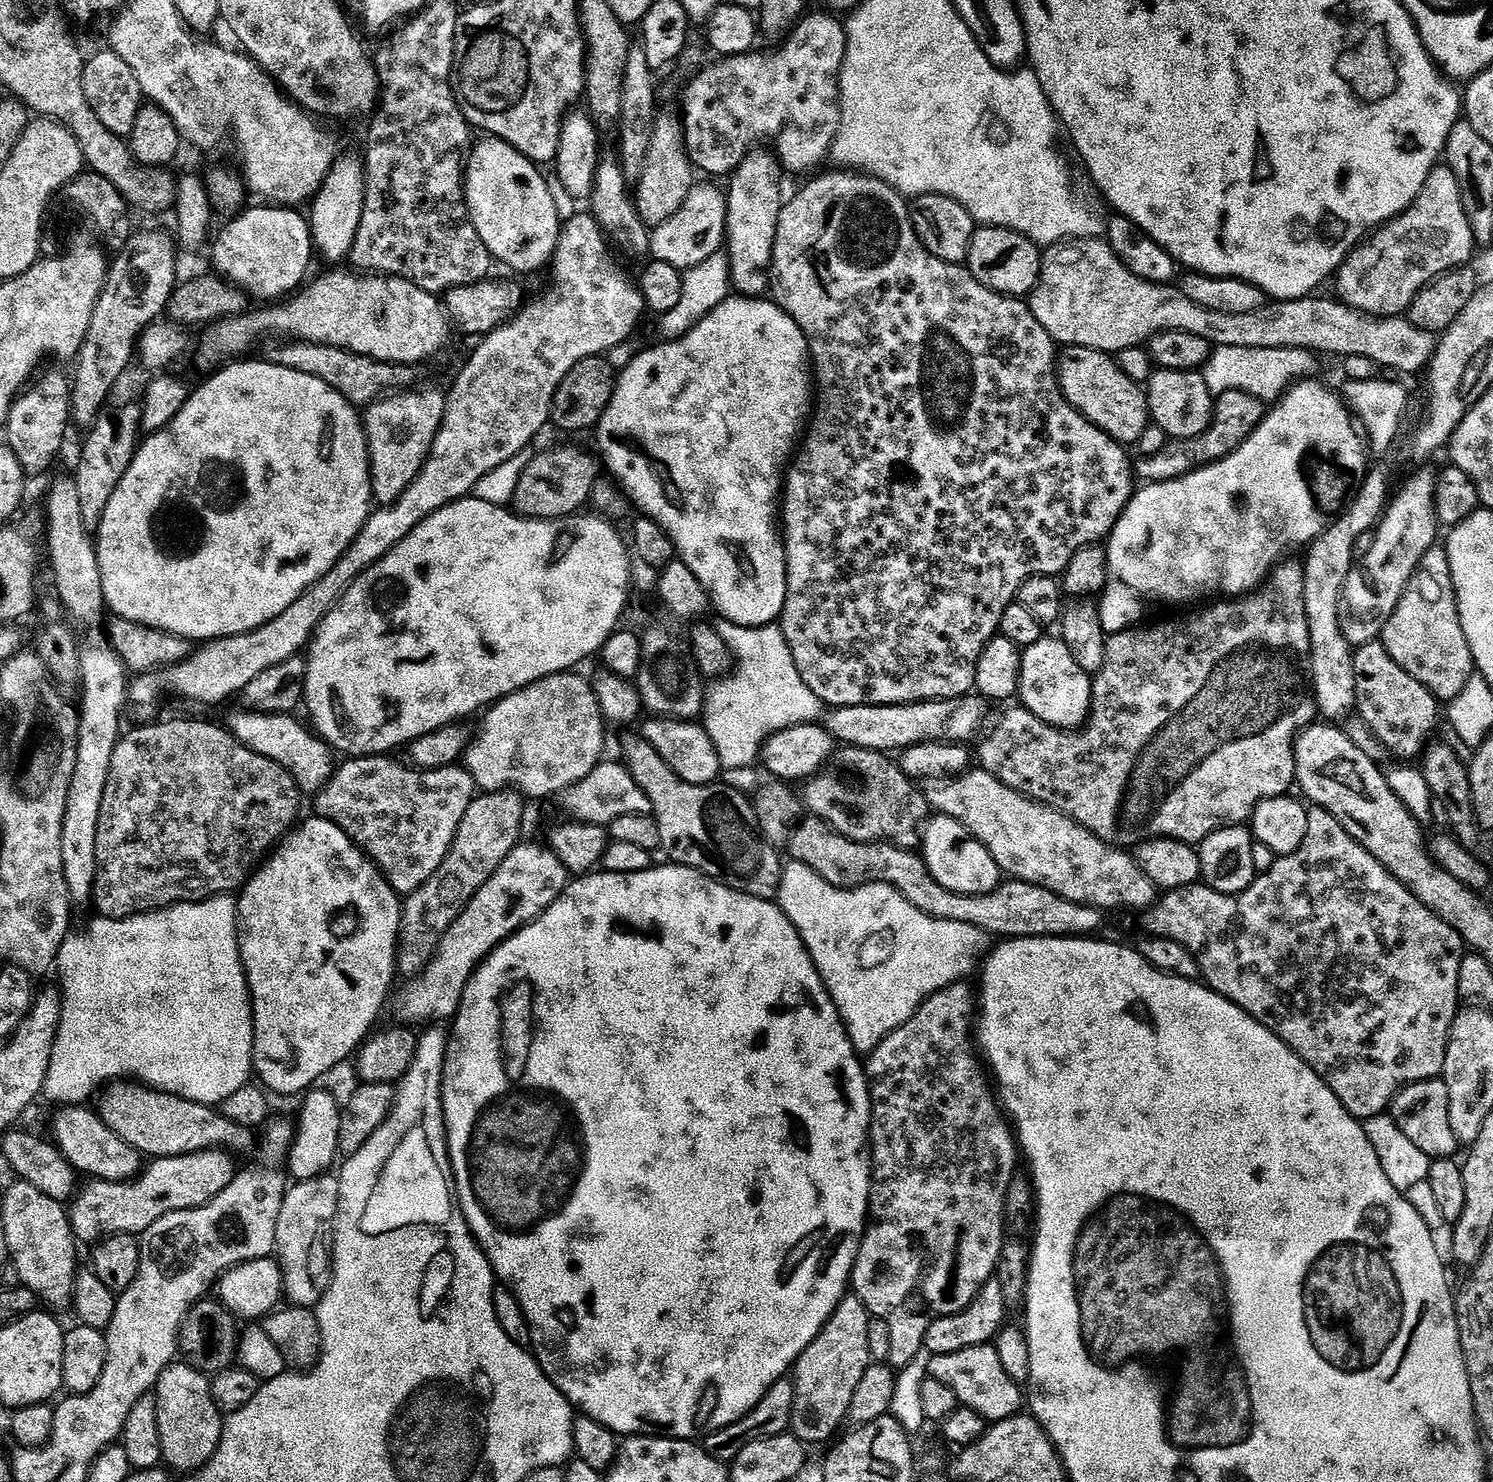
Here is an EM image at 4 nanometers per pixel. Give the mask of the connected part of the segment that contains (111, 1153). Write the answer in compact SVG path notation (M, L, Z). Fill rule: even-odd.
M64 1106L59 1109L61 1112L57 1114L56 1121L52 1124L52 1132L56 1135L54 1144L60 1149L61 1154L73 1165L77 1173L88 1176L94 1176L100 1182L128 1182L133 1179L141 1171L142 1161L141 1153L133 1149L118 1134L110 1130L110 1127L103 1124L99 1115L95 1111L92 1112L88 1106Z

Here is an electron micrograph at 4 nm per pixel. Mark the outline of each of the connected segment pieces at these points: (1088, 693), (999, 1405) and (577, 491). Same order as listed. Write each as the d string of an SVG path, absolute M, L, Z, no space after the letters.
M1043 638L1023 649L1018 700L1051 728L1076 730L1087 721L1092 711L1093 677L1074 662L1074 654L1070 654L1063 639L1055 639Z
M979 1344L966 1350L958 1350L954 1354L933 1356L928 1375L938 1382L945 1383L957 1395L963 1407L973 1408L988 1422L1005 1420L1021 1411L1021 1385L1007 1374L992 1344Z
M552 448L549 452L533 455L528 461L522 478L518 478L518 488L514 490L511 507L517 516L530 520L563 520L565 516L574 516L580 507L588 504L590 490L598 478L597 459L579 452L576 448Z

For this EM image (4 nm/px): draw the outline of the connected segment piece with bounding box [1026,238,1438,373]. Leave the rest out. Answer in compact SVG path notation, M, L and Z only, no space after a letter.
M1073 238L1064 241L1062 244L1053 244L1043 249L1040 258L1040 277L1036 283L1036 288L1027 297L1026 303L1031 308L1034 318L1038 318L1038 322L1042 322L1044 329L1051 334L1053 340L1060 346L1071 346L1073 348L1093 348L1099 352L1109 354L1118 354L1127 348L1139 348L1147 345L1152 337L1160 332L1178 331L1189 332L1190 334L1198 334L1198 338L1206 338L1206 342L1210 342L1216 348L1225 348L1226 346L1246 346L1247 348L1301 348L1313 354L1321 354L1325 352L1328 356L1339 356L1345 358L1347 356L1357 356L1358 358L1368 358L1373 361L1381 369L1393 368L1396 372L1420 372L1431 365L1432 355L1436 353L1437 337L1433 333L1426 330L1418 330L1404 316L1367 316L1365 312L1354 310L1348 304L1341 302L1339 299L1323 300L1320 294L1303 296L1300 300L1272 300L1266 302L1258 310L1254 310L1254 314L1218 314L1218 310L1206 310L1202 306L1198 306L1194 302L1190 302L1190 298L1186 298L1186 294L1179 288L1173 286L1165 286L1163 284L1152 284L1149 280L1142 279L1138 274L1134 274L1125 266L1124 261L1116 255L1116 251L1112 249L1111 244L1100 238Z

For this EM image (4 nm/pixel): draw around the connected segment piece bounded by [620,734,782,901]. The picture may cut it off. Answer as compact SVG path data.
M641 734L626 737L620 748L624 751L624 767L634 778L634 782L638 782L646 798L650 798L651 815L656 817L658 831L662 834L660 846L663 855L668 855L667 859L671 863L698 870L712 880L718 880L742 894L770 901L777 899L782 871L781 853L762 834L758 826L758 814L754 814L754 806L747 795L743 796L738 789L722 784L723 782L692 785L684 781Z

